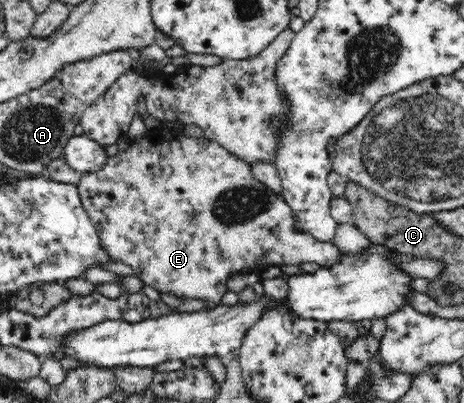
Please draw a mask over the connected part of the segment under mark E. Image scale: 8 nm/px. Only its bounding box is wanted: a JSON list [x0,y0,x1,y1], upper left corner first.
[78,132,343,308]

